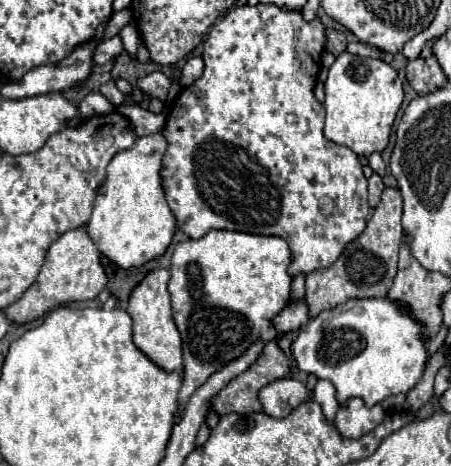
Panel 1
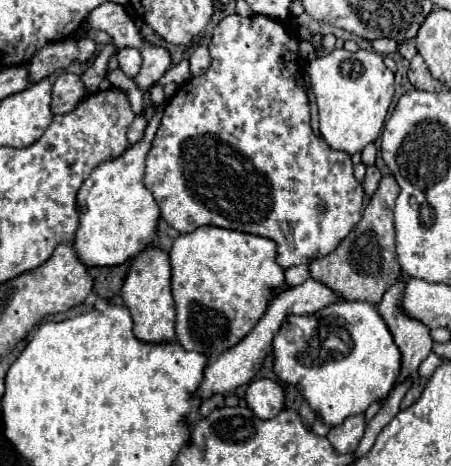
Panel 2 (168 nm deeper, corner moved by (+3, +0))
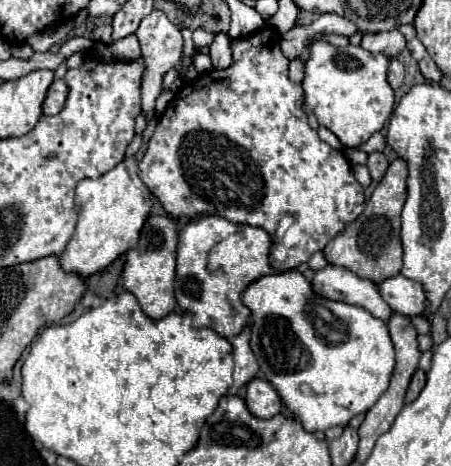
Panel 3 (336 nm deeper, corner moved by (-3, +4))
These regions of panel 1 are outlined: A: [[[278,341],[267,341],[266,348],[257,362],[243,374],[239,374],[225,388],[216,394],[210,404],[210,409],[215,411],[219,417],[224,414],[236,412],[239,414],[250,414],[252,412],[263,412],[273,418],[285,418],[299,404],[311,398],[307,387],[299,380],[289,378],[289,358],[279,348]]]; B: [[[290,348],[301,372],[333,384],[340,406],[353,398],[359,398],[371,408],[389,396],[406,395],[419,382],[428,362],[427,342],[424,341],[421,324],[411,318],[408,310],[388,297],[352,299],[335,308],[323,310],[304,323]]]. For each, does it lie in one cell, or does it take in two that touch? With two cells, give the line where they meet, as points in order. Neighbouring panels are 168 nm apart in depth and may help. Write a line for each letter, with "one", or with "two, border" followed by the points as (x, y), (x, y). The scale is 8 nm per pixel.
A: two, border (286, 377), (269, 381), (258, 392), (258, 401), (262, 411)
B: one

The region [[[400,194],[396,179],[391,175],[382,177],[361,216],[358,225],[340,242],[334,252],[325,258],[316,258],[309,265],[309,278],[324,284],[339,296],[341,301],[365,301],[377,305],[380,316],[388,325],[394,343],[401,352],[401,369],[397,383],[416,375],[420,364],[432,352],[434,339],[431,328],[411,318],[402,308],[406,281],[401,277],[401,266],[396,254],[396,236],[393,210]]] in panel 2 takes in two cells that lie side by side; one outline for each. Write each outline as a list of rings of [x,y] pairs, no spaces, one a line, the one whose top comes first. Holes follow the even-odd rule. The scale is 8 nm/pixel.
[[[382,177],[361,216],[358,225],[340,242],[334,252],[325,258],[316,258],[309,265],[309,278],[324,284],[341,301],[365,301],[379,304],[389,286],[401,277],[401,266],[396,254],[396,236],[393,210],[400,194],[396,179]]]
[[[400,277],[395,284],[388,287],[388,290],[386,290],[382,297],[382,301],[377,304],[377,310],[380,312],[380,316],[384,318],[384,323],[388,325],[394,343],[396,343],[397,348],[401,352],[401,369],[397,377],[397,383],[402,383],[404,380],[407,380],[410,375],[416,375],[420,364],[432,352],[435,341],[431,336],[431,328],[428,328],[420,320],[408,316],[404,308],[402,308],[406,281],[407,279]]]

